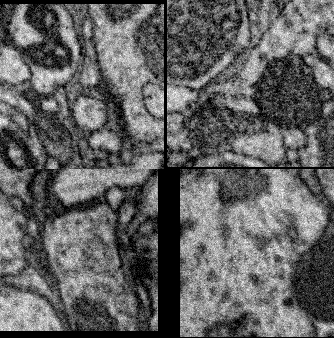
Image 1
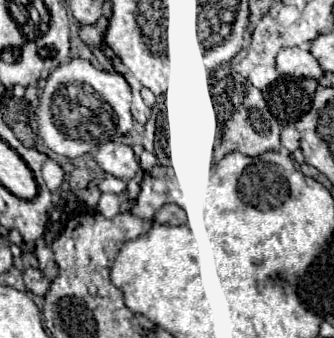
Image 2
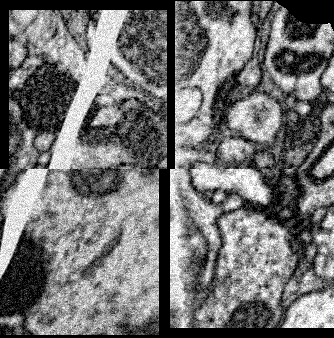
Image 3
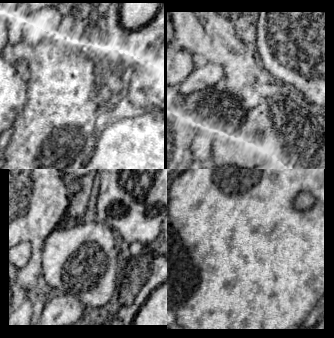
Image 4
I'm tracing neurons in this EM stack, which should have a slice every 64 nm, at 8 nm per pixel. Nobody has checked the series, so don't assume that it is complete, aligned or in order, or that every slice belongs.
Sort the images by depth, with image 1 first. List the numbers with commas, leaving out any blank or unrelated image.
1, 3, 4, 2

